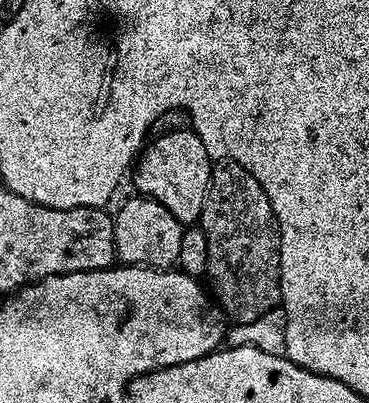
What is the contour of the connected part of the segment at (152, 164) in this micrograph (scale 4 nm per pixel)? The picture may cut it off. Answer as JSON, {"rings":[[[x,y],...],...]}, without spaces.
{"rings":[[[194,130],[170,133],[168,136],[152,139],[146,145],[134,173],[135,184],[139,187],[138,195],[161,202],[161,206],[169,209],[179,219],[180,224],[198,225],[207,208],[207,196],[211,193],[212,167],[209,150]]]}

